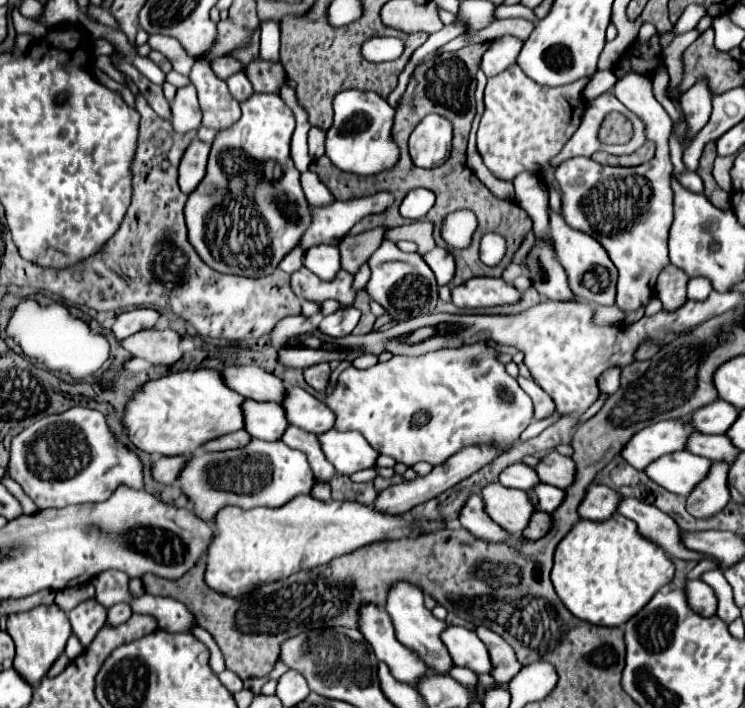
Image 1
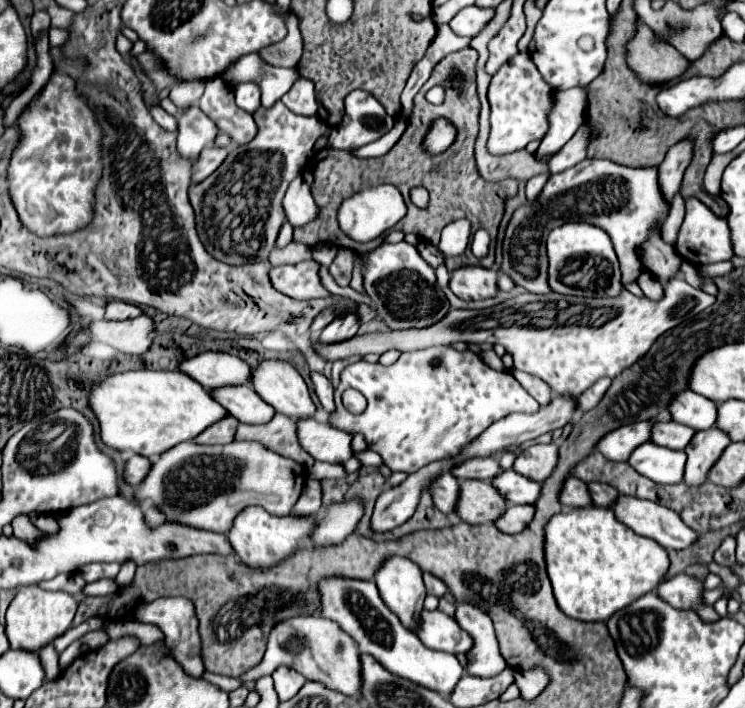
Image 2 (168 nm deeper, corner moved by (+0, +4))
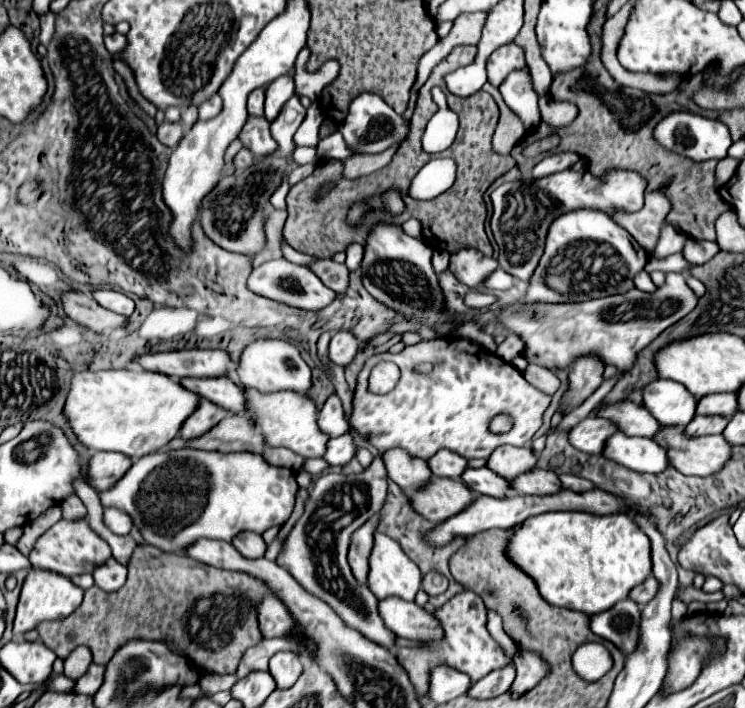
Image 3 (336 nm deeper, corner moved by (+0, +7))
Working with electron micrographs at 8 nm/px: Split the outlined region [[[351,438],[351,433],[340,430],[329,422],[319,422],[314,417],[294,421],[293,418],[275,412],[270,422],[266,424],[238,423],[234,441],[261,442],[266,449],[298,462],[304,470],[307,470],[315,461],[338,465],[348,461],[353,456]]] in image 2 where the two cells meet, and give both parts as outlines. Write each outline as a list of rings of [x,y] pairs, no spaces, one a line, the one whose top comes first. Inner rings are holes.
[[[275,412],[266,424],[238,423],[234,441],[261,442],[266,449],[298,462],[307,470],[312,467],[315,460],[298,443],[296,424],[297,421],[293,418]]]
[[[314,417],[297,419],[296,436],[302,449],[304,449],[307,454],[310,454],[315,461],[341,465],[353,456],[351,433],[340,430],[329,424],[329,422],[319,422]]]

